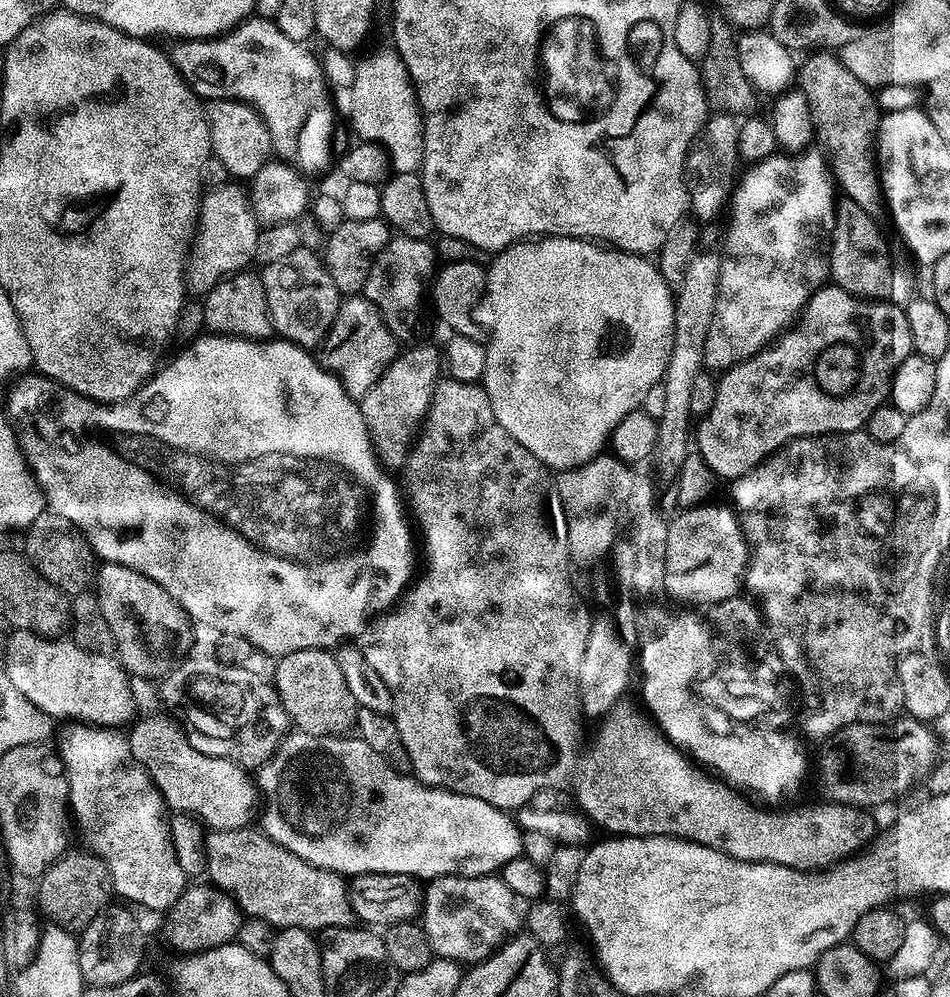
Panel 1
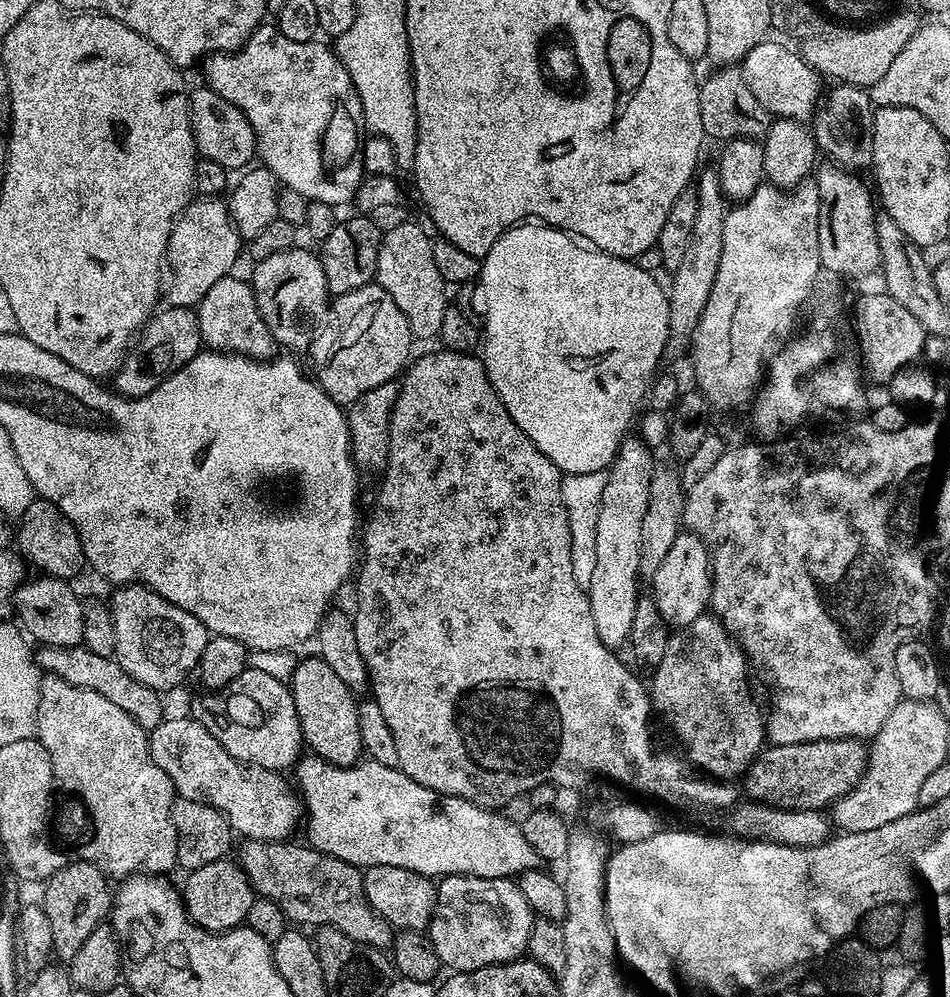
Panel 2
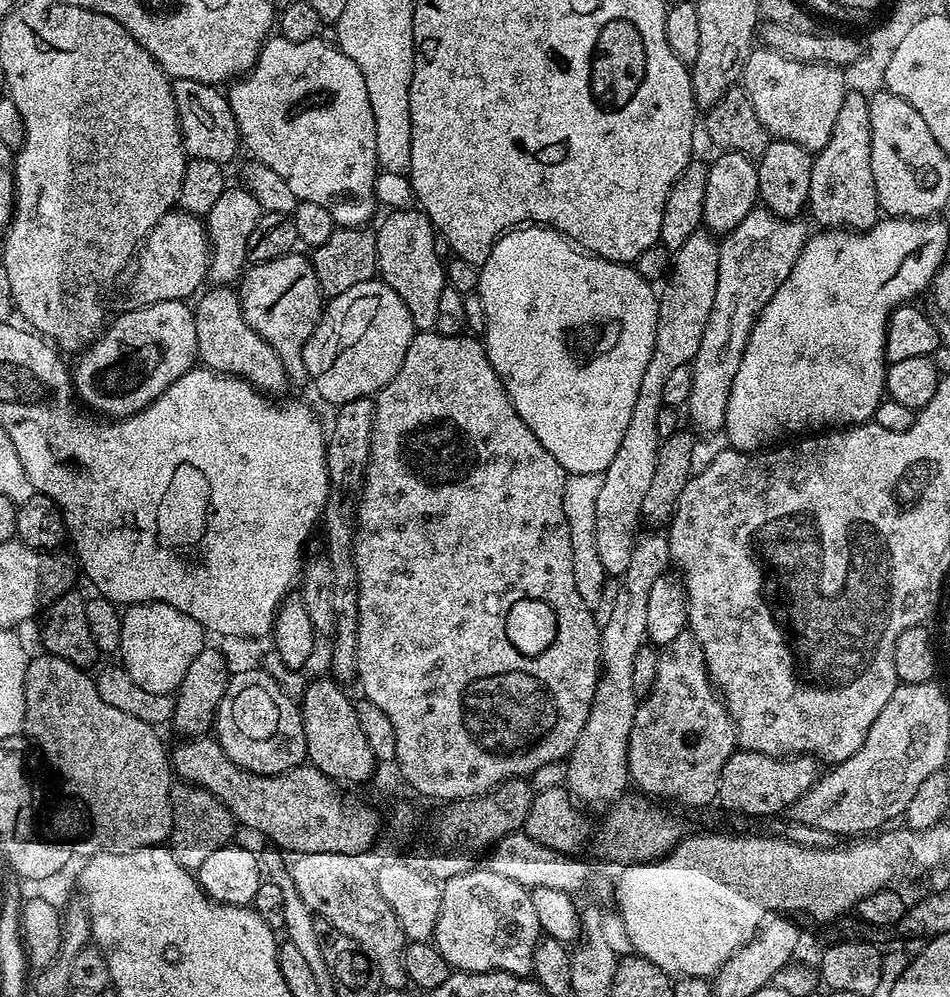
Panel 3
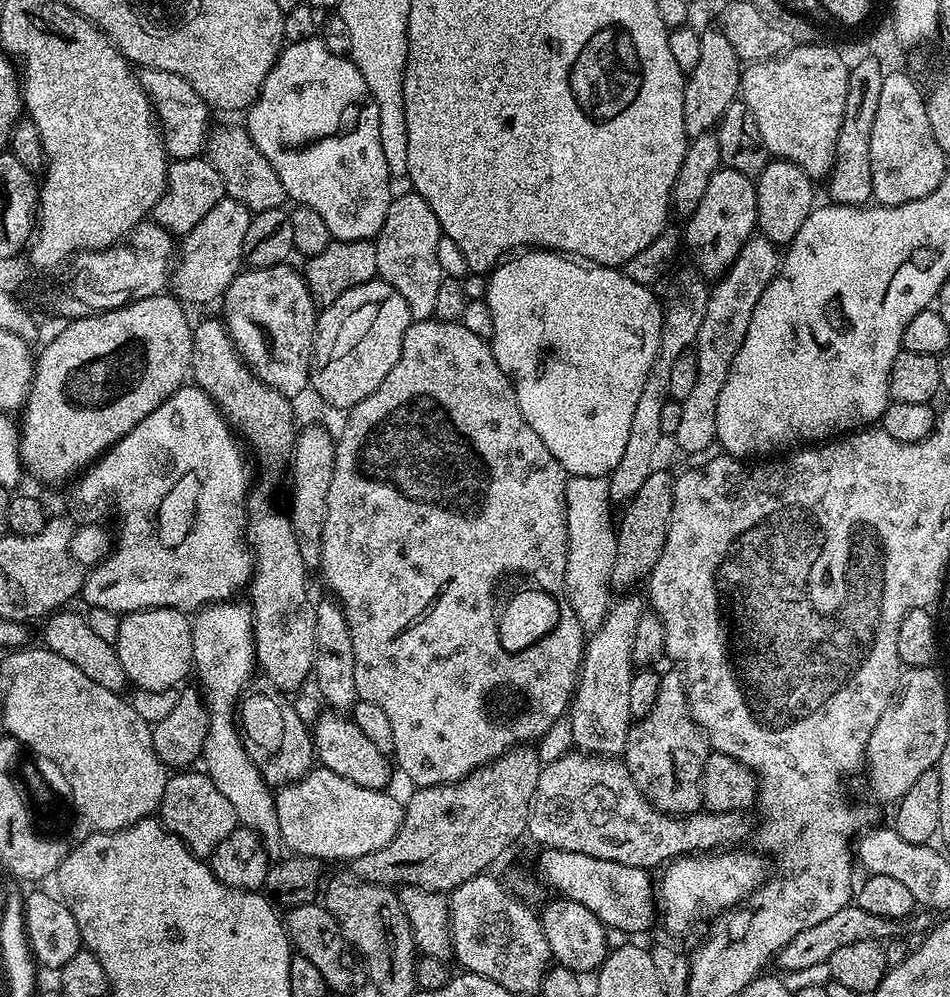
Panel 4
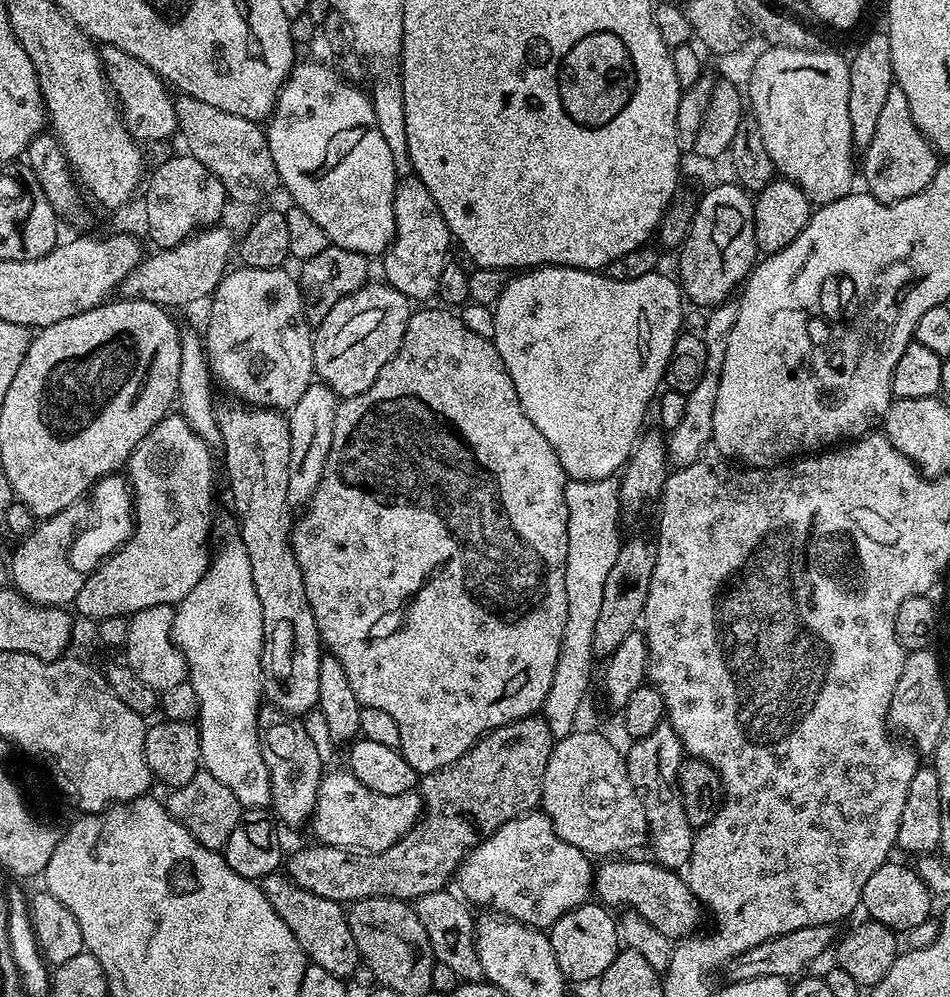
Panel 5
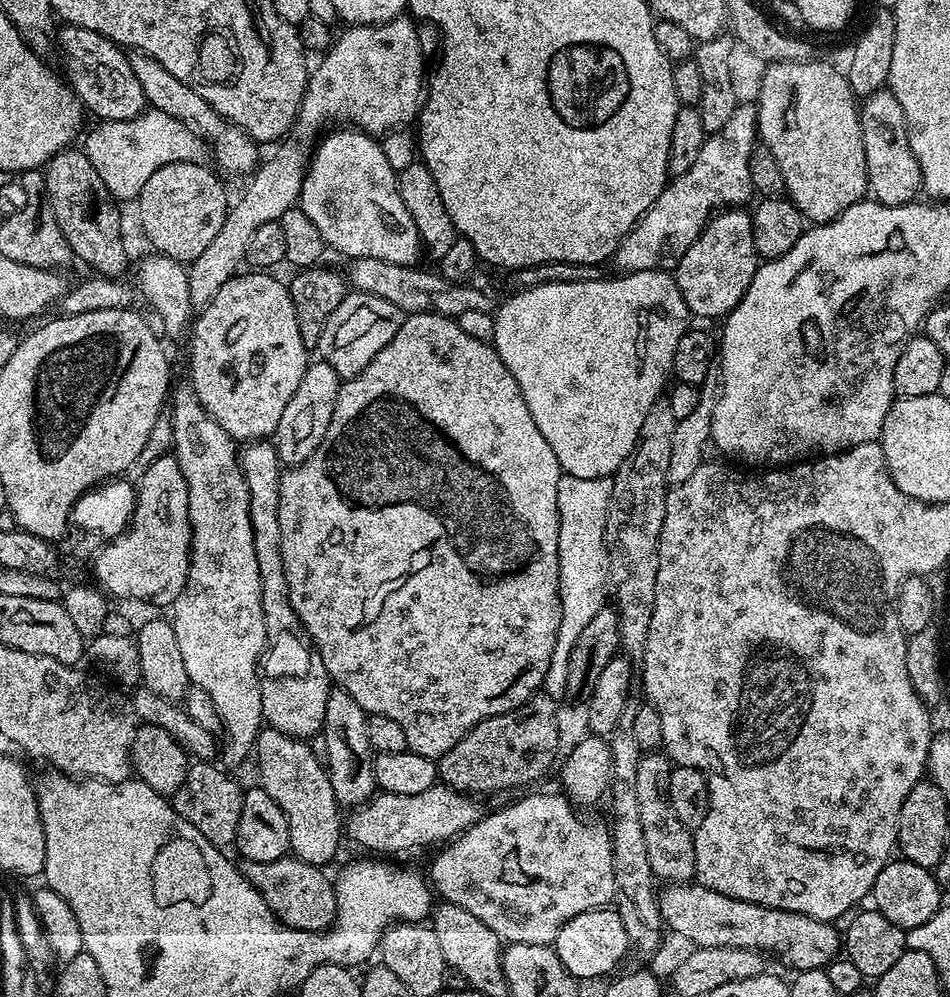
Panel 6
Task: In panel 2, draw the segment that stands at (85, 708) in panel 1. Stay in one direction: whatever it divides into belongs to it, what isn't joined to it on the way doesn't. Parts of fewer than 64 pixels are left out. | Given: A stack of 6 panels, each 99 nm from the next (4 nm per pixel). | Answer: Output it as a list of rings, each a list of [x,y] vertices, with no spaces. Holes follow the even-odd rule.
[[[44,646],[39,651],[38,663],[45,673],[62,678],[79,688],[94,690],[94,694],[102,694],[102,698],[114,702],[118,710],[126,710],[126,714],[130,714],[130,718],[134,718],[134,722],[138,722],[138,726],[142,726],[145,730],[157,728],[166,719],[164,704],[160,701],[163,700],[161,693],[155,692],[150,686],[142,686],[142,682],[130,678],[130,674],[122,670],[122,666],[115,658],[99,656],[83,646],[78,648]]]

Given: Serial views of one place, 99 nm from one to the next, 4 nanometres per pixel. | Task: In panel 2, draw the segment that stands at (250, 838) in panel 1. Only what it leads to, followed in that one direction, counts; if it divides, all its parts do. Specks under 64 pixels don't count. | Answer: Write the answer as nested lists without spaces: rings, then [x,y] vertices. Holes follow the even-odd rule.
[[[245,839],[238,863],[247,874],[257,897],[274,902],[293,925],[323,926],[329,924],[354,942],[371,948],[387,949],[394,939],[394,929],[375,910],[364,893],[364,873],[350,862],[327,856],[303,843],[282,840]]]

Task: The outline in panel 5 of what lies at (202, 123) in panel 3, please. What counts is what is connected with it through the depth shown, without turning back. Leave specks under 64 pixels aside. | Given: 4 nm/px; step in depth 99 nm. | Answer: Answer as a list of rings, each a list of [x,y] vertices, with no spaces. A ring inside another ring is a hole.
[[[112,44],[99,49],[104,64],[104,77],[112,89],[124,117],[124,126],[138,142],[144,140],[168,140],[178,132],[176,125],[176,100],[169,85],[146,62],[138,62],[126,50],[118,50]],[[169,92],[169,93],[168,93]],[[172,95],[172,96],[171,96]]]

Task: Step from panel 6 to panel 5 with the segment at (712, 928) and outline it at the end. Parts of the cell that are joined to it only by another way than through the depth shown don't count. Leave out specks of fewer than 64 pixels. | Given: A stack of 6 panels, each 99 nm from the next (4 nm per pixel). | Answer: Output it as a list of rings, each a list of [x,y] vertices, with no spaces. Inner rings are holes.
[[[612,858],[595,869],[594,896],[599,903],[609,909],[631,910],[637,912],[654,930],[676,942],[688,938],[700,924],[702,905],[688,888],[688,881],[679,871],[663,868],[651,859]]]

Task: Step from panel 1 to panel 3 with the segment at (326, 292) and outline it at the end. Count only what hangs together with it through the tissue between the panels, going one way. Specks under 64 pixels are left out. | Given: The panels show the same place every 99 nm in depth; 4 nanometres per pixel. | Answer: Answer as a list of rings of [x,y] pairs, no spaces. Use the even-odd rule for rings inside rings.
[[[296,255],[279,256],[270,262],[253,264],[238,281],[240,305],[246,322],[250,322],[250,326],[258,330],[258,334],[262,334],[270,346],[274,346],[293,385],[308,380],[304,347],[316,329],[322,311],[322,293],[312,261],[307,255]]]

